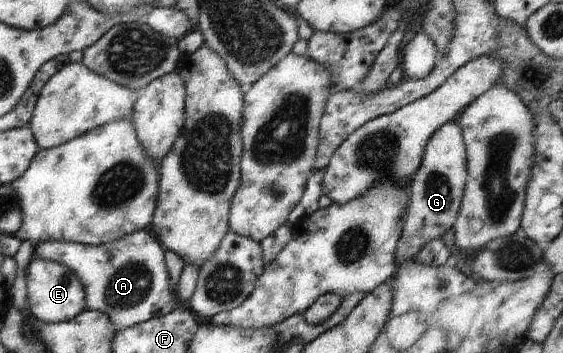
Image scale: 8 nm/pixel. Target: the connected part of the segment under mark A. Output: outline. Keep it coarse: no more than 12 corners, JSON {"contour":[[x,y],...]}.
{"contour":[[145,230],[87,246],[45,241],[36,256],[68,268],[86,309],[119,330],[180,298],[164,247]]}

